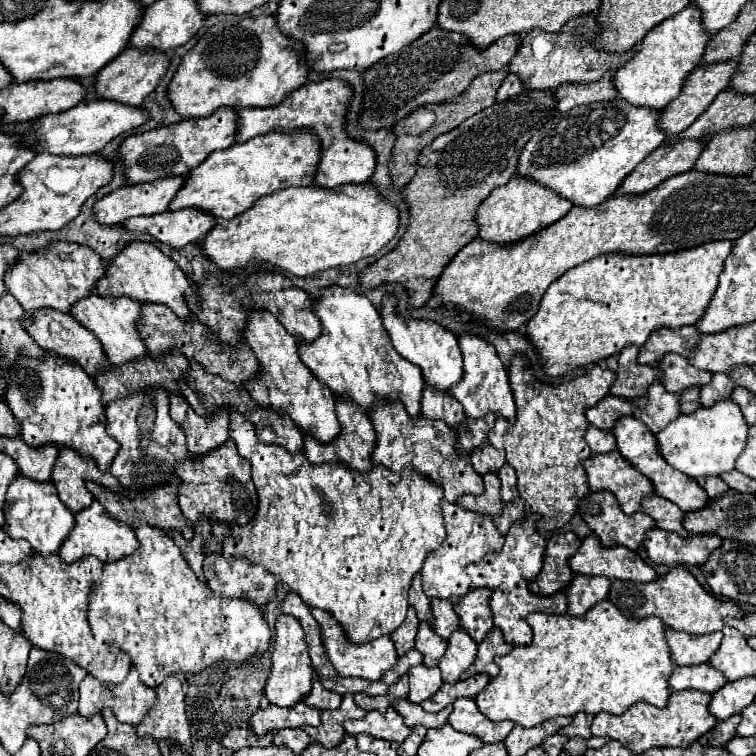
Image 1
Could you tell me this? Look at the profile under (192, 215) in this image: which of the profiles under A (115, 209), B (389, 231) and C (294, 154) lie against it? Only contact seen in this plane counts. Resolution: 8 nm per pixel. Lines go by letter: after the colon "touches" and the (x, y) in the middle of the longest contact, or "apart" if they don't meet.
A: touches (145, 215)
B: touches (210, 230)
C: touches (195, 208)

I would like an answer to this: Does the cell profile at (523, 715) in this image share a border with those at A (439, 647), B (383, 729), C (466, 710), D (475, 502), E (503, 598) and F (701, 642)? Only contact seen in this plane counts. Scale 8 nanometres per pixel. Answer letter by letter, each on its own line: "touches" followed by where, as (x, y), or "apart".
A: apart
B: apart
C: touches (489, 718)
D: apart
E: touches (531, 627)
F: touches (668, 647)

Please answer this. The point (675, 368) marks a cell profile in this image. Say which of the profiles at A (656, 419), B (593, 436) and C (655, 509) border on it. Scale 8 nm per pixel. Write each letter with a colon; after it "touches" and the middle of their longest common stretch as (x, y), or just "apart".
A: touches (667, 390)
B: apart
C: apart

